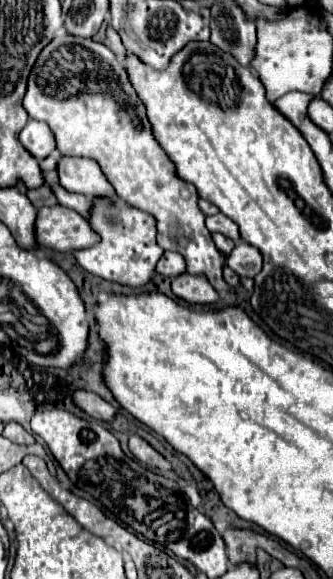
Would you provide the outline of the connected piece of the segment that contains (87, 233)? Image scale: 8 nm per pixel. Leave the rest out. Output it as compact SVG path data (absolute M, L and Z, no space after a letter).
M43 206L37 210L35 242L39 246L71 252L97 244L99 236L89 228L89 222L75 210L65 206Z

